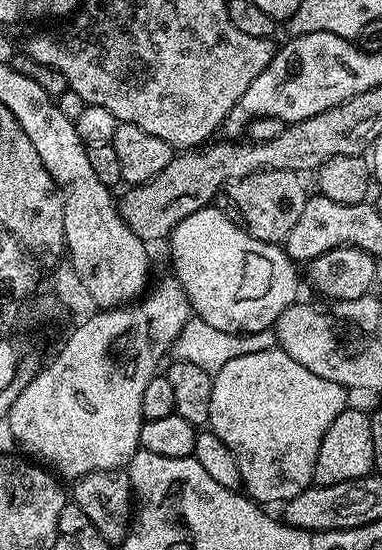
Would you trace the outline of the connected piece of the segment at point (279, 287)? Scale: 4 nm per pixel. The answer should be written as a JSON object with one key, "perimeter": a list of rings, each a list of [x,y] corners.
{"perimeter":[[[215,207],[202,208],[189,214],[189,218],[177,222],[169,237],[172,268],[170,271],[185,290],[192,313],[198,319],[209,322],[213,330],[250,334],[266,328],[274,329],[282,312],[300,299],[296,261],[292,260],[280,245],[250,236],[238,224],[234,224],[222,207]]]}

